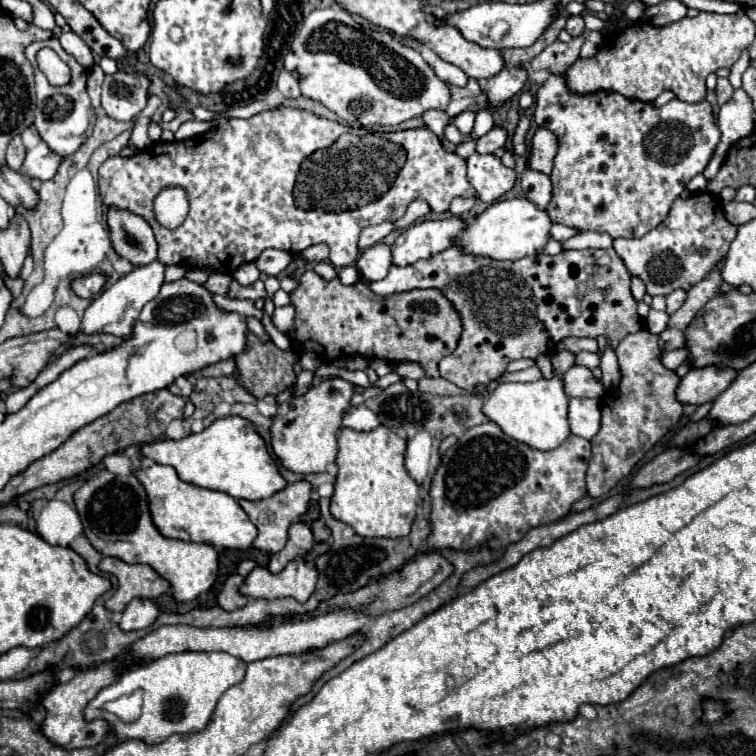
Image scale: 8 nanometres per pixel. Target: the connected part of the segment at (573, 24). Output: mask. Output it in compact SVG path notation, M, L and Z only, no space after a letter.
M568 16L566 30L570 32L570 36L582 36L584 34L584 20L582 20L582 16Z

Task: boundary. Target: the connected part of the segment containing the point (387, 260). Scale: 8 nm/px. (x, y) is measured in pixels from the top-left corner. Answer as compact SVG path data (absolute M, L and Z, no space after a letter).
M376 244L360 254L356 260L356 270L366 280L380 280L388 274L392 266L392 252L388 244Z

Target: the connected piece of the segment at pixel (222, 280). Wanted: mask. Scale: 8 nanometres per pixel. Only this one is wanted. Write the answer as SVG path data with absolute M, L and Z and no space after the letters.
M210 274L204 288L212 294L226 294L228 292L228 282L230 282L228 274Z

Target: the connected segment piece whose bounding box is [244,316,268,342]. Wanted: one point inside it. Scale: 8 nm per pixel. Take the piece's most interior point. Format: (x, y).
(254, 325)

